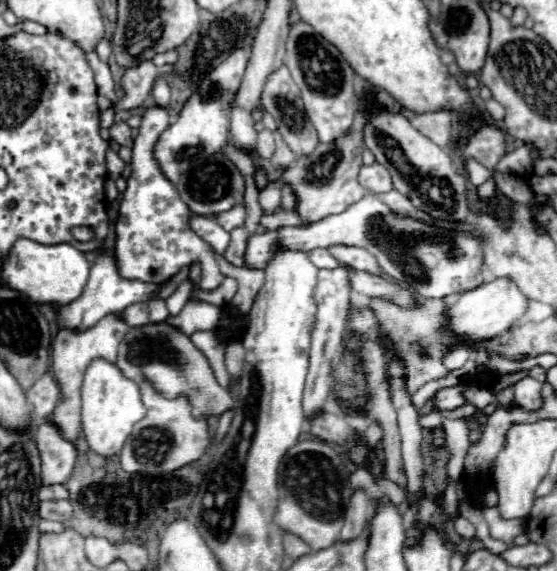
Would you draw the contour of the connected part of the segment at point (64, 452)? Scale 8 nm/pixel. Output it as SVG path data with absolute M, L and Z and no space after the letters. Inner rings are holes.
M44 422L36 426L34 430L34 440L40 450L40 460L42 460L42 484L64 484L72 468L76 464L76 450L68 440L64 440L58 432L58 428L50 422Z

